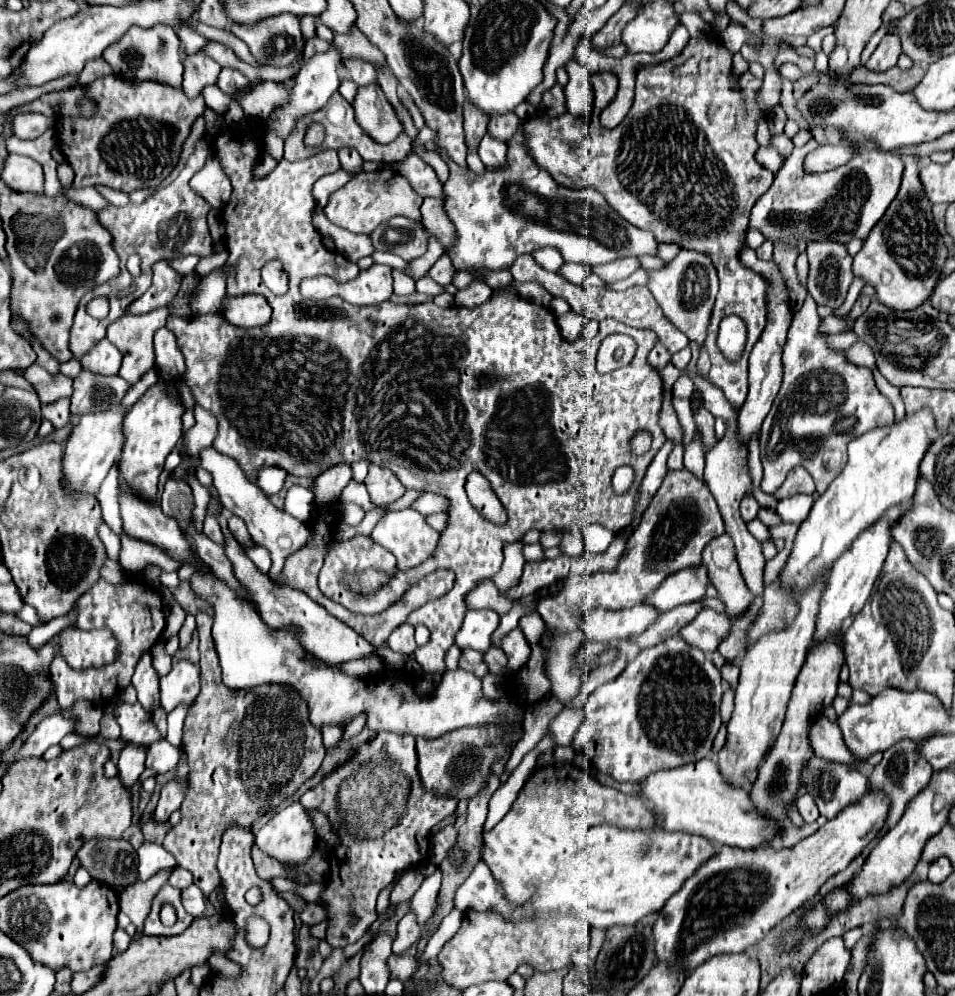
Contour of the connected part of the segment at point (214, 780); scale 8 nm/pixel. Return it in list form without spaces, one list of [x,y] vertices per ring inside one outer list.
[[[203,610],[195,618],[201,652],[201,694],[189,706],[183,726],[189,788],[179,808],[181,822],[167,832],[163,848],[175,856],[177,866],[193,874],[193,884],[201,888],[209,902],[209,894],[219,888],[215,864],[225,828],[251,828],[269,806],[277,806],[283,798],[287,800],[319,770],[325,758],[325,746],[321,730],[309,722],[307,702],[293,686],[263,684],[251,690],[225,688],[211,636],[213,618]]]

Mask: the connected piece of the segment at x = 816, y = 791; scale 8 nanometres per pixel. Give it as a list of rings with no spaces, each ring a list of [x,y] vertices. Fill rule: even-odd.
[[[813,756],[805,764],[805,770],[801,772],[801,786],[805,786],[807,792],[815,798],[815,804],[817,804],[819,812],[831,820],[845,806],[857,802],[867,792],[867,776],[863,772],[859,772],[857,768],[851,768],[851,766],[845,766],[845,764],[837,764],[837,762],[829,762],[829,760]],[[819,786],[827,786],[827,788],[821,790]]]

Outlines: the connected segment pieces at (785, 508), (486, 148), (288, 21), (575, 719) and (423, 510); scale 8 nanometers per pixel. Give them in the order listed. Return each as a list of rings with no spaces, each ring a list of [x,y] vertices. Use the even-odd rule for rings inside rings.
[[[799,494],[793,498],[779,500],[776,506],[777,514],[784,523],[797,524],[805,514],[809,514],[809,506],[813,506],[813,498]]]
[[[485,134],[485,138],[481,138],[479,142],[477,152],[487,168],[501,168],[507,156],[507,144],[497,138],[489,138],[489,134]]]
[[[293,14],[263,18],[257,26],[237,26],[237,22],[231,22],[229,30],[249,46],[261,64],[269,66],[289,66],[305,46],[299,18]]]
[[[571,708],[571,710],[561,710],[547,728],[547,734],[553,738],[557,746],[571,746],[573,734],[577,732],[585,717],[584,710]]]
[[[426,492],[418,498],[411,507],[422,515],[430,515],[439,512],[446,512],[448,502],[446,498],[435,493]]]

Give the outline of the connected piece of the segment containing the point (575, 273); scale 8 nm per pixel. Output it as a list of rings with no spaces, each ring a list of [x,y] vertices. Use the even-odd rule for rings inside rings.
[[[563,264],[559,268],[559,274],[569,278],[569,282],[573,282],[573,284],[581,284],[589,276],[589,272],[591,272],[591,268],[583,266],[583,264]]]

